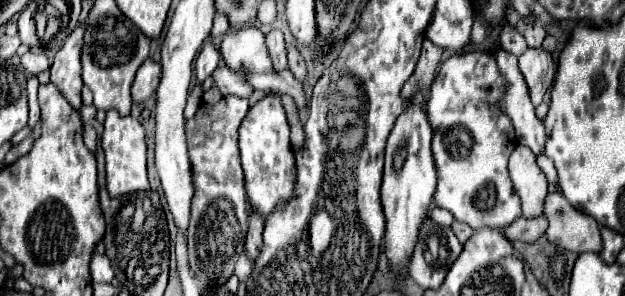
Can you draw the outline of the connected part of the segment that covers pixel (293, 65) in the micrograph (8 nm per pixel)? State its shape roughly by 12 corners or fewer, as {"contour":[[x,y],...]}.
{"contour":[[296,46],[288,48],[288,70],[298,82],[306,78],[306,64]]}

